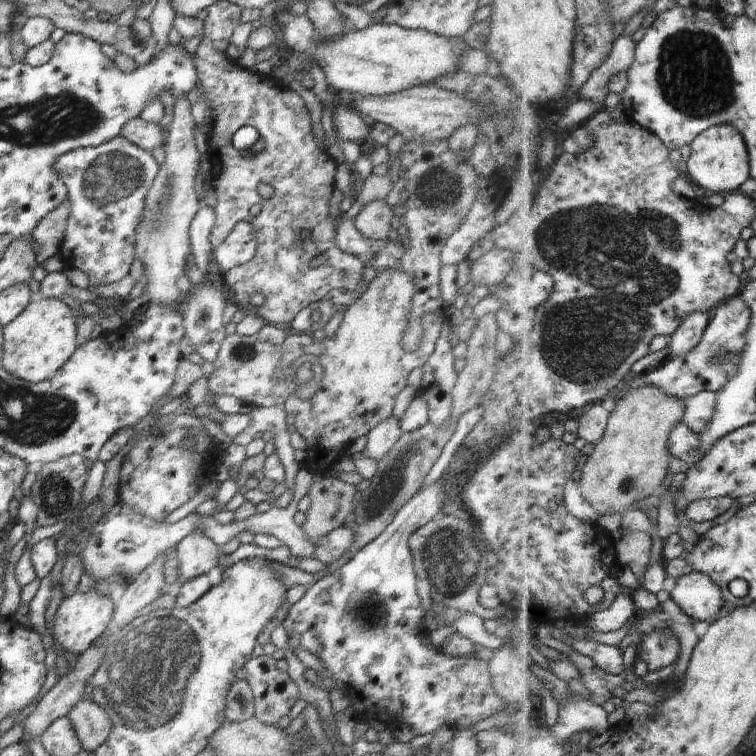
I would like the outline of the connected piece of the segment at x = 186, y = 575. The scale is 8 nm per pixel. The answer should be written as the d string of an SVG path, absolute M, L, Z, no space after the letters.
M196 529L186 535L177 544L175 554L178 557L181 578L183 583L200 575L206 575L209 570L217 566L220 556L220 546L211 541L202 529Z

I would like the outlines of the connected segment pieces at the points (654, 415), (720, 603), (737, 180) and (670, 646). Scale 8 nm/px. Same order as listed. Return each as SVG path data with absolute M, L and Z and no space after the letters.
M656 385L630 389L613 406L604 438L584 461L580 489L585 500L600 514L612 514L638 500L652 496L670 480L672 431L685 420L685 399L667 393Z
M692 569L677 581L676 588L671 593L672 599L695 621L707 621L711 625L720 620L718 616L727 601L722 587L711 576Z
M713 125L699 134L691 147L691 158L684 164L684 171L689 173L700 186L727 195L740 191L740 188L753 178L749 145L737 126Z
M654 630L651 635L644 636L640 643L641 658L646 662L645 669L652 671L675 666L680 658L680 640L674 636L668 636L661 630Z

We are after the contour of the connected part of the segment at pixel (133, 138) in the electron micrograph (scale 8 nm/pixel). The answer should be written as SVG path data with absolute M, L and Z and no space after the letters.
M140 117L127 122L126 126L122 128L120 136L148 152L152 152L158 146L164 148L166 144L160 125L146 122Z

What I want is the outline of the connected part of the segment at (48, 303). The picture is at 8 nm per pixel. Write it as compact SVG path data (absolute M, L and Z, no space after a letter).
M35 298L3 330L3 367L12 376L31 383L48 380L74 354L77 324L71 308L62 299Z

